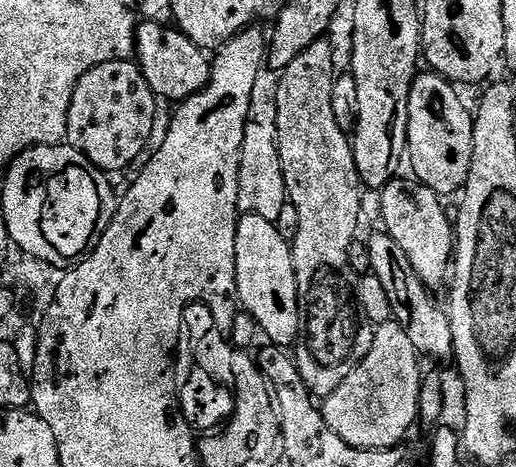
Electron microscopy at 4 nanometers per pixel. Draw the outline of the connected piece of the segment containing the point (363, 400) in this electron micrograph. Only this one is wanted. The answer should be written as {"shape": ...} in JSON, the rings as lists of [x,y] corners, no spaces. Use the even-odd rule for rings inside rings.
{"shape":[[[392,320],[375,327],[373,348],[369,356],[343,383],[322,399],[323,418],[353,448],[362,450],[393,450],[419,418],[419,391],[425,378],[419,375],[421,355],[405,334],[405,329]]]}

